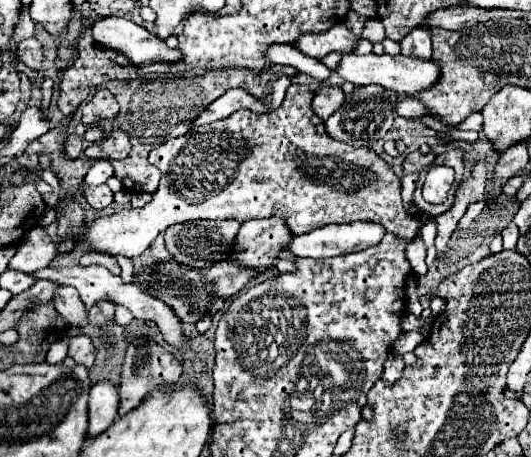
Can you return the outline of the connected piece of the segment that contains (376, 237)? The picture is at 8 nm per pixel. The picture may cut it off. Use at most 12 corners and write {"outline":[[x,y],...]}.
{"outline":[[375,222],[321,226],[295,236],[289,252],[331,258],[383,240]]}

